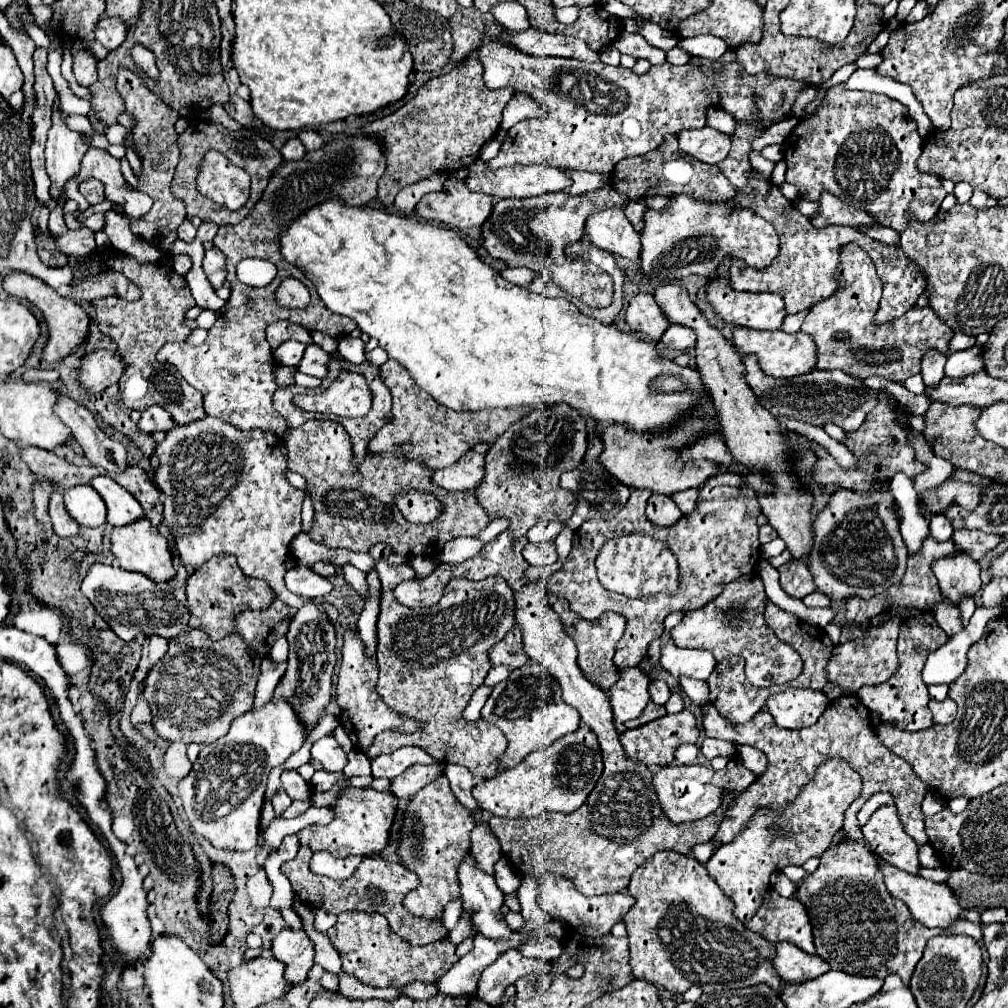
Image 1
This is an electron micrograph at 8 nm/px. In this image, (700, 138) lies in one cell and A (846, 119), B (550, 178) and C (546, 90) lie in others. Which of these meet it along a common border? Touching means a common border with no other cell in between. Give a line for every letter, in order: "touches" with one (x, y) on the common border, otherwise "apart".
A: apart
B: apart
C: touches (692, 128)

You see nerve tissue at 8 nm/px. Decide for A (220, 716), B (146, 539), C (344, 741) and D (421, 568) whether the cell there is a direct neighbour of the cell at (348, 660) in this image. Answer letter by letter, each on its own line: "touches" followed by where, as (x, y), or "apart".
A: apart
B: apart
C: touches (348, 734)
D: apart

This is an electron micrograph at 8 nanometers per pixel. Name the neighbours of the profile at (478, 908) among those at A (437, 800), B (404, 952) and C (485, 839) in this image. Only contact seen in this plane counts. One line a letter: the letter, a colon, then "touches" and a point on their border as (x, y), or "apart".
A: touches (457, 871)
B: apart
C: touches (480, 866)

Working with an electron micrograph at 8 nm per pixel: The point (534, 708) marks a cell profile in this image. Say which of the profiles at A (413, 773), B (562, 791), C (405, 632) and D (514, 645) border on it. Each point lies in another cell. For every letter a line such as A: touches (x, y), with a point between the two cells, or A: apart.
A: apart
B: touches (540, 749)
C: touches (504, 735)
D: touches (522, 665)

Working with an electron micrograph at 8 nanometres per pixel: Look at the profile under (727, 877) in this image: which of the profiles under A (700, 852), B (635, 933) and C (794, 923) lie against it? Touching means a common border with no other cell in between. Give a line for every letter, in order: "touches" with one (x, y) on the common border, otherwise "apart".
A: touches (711, 855)
B: touches (724, 893)
C: touches (760, 905)

